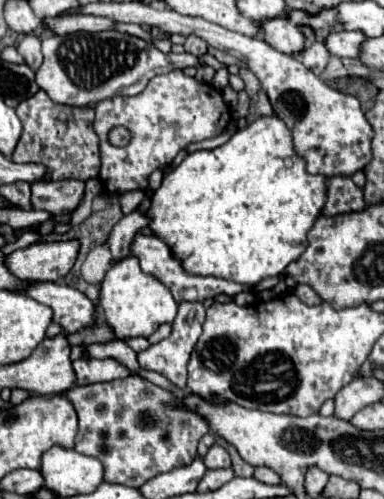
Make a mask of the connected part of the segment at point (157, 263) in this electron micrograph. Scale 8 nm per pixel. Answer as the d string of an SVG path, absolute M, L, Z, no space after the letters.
M137 234L135 240L133 240L133 246L131 246L131 252L139 258L143 270L147 270L147 274L155 274L155 278L159 278L173 294L173 298L177 302L183 302L183 300L197 300L197 302L203 302L205 298L215 298L219 294L227 294L227 296L235 296L239 292L253 292L253 286L247 286L247 284L237 284L237 282L231 282L231 280L223 280L223 278L207 278L207 276L193 276L193 274L187 274L183 264L173 256L171 248L157 236L143 236L143 234Z

